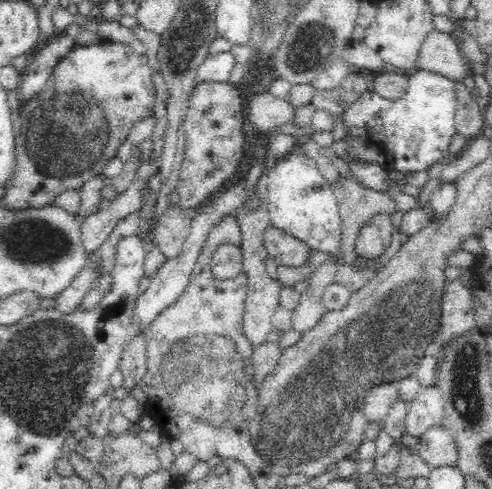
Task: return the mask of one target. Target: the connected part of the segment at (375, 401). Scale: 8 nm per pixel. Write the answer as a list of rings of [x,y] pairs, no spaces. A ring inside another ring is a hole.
[[[386,382],[372,387],[365,392],[363,411],[370,422],[381,424],[388,410],[392,408],[398,398],[398,385],[395,382]]]

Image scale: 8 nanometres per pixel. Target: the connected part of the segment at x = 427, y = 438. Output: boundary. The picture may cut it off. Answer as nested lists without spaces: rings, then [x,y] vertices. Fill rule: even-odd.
[[[441,424],[419,436],[418,454],[433,469],[439,466],[456,467],[457,446],[454,435]]]

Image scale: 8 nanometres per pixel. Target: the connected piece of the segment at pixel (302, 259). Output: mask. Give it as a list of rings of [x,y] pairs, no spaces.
[[[270,223],[266,228],[264,246],[268,256],[282,266],[302,266],[308,262],[308,246],[301,240],[275,228]]]

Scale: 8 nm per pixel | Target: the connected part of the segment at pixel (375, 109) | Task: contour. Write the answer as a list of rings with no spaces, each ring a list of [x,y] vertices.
[[[422,69],[408,72],[408,78],[406,94],[400,100],[387,100],[373,90],[365,91],[338,116],[348,130],[345,157],[362,165],[372,163],[398,172],[426,171],[444,158],[450,158],[449,146],[457,133],[455,82]]]

